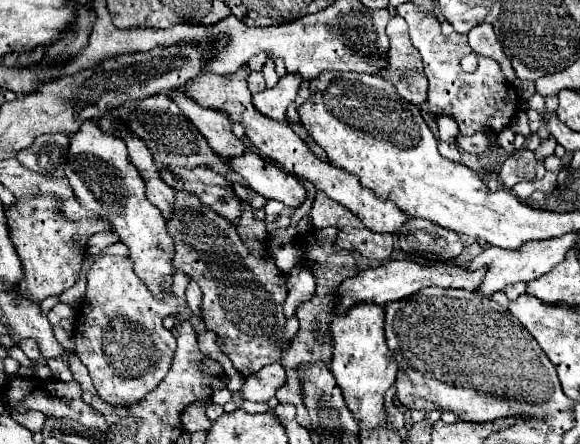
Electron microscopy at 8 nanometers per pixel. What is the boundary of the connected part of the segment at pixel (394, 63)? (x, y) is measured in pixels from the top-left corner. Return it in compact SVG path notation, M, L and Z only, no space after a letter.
M392 16L386 34L390 40L390 50L388 50L388 70L386 76L396 76L394 88L400 98L414 106L422 106L426 102L428 94L428 82L424 74L424 62L414 50L410 36L408 36L408 26L404 18Z

